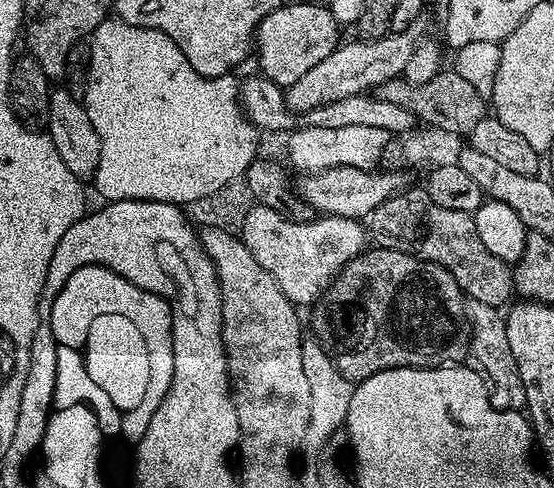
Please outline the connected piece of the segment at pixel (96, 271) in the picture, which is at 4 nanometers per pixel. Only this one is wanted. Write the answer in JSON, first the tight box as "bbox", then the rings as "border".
{"bbox":[49,266,175,398],"border":[[[104,266],[77,268],[77,272],[73,272],[73,276],[69,276],[69,280],[65,280],[65,288],[61,288],[57,300],[53,300],[51,305],[49,321],[56,343],[68,345],[69,348],[82,352],[85,351],[85,334],[87,334],[89,322],[97,314],[113,316],[111,320],[117,320],[119,314],[125,314],[137,326],[151,328],[149,330],[153,336],[151,342],[163,344],[163,346],[153,346],[157,352],[163,352],[163,354],[157,354],[157,356],[163,356],[163,388],[151,386],[149,392],[157,392],[162,398],[166,396],[169,392],[169,384],[175,375],[173,372],[173,324],[171,323],[170,302],[145,288],[137,288],[137,284],[125,280],[125,276]]]}

